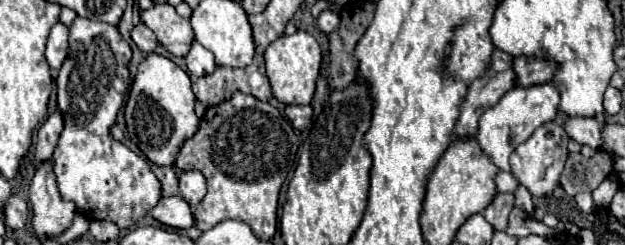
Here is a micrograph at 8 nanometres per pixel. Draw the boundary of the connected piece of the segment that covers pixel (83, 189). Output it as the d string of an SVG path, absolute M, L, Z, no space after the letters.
M75 18L71 28L69 28L69 54L67 54L67 60L63 62L63 66L59 68L59 76L57 76L57 106L59 106L59 112L63 116L63 132L59 136L59 142L57 142L57 148L53 152L53 172L55 172L55 178L57 178L57 188L59 188L59 194L63 200L71 200L75 202L77 210L89 218L89 220L109 220L109 222L115 222L119 228L135 228L137 220L141 220L151 208L155 208L155 204L161 200L161 184L157 180L157 176L151 172L151 166L149 162L145 162L145 158L137 156L133 150L129 150L125 144L117 142L113 136L111 136L111 128L115 126L115 120L117 120L117 112L119 108L123 106L123 98L125 98L125 92L129 88L129 60L131 60L131 46L121 38L117 26L111 26L111 24L105 24L105 22L93 22L89 18Z

